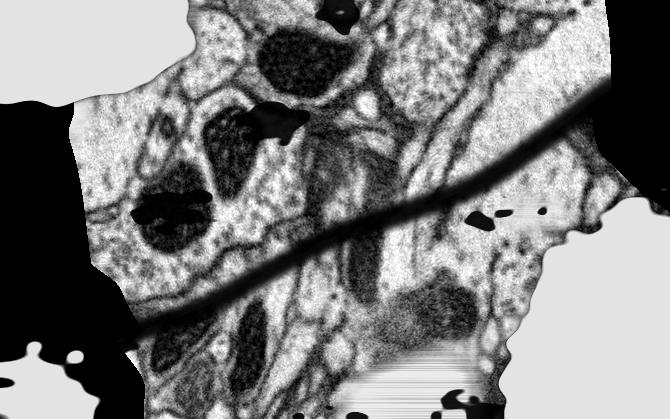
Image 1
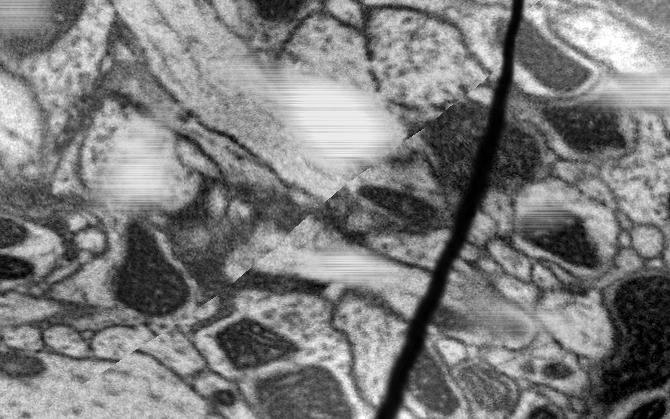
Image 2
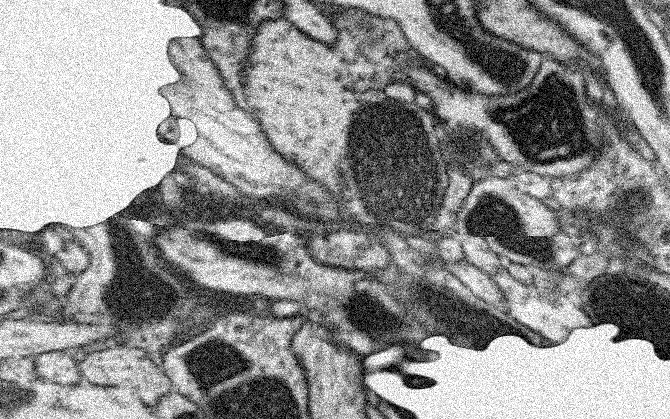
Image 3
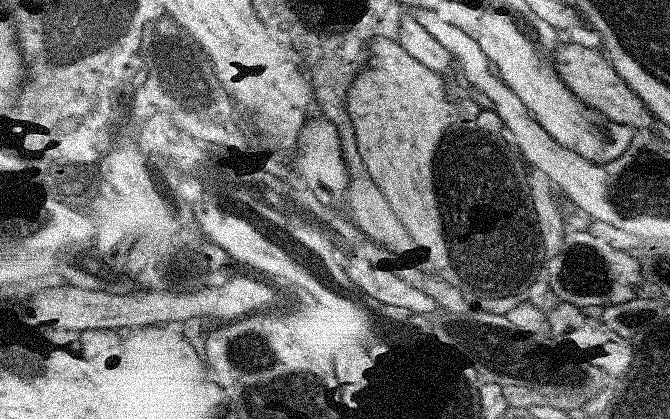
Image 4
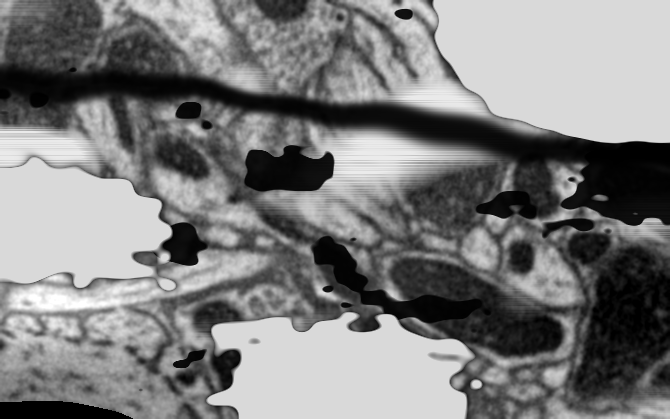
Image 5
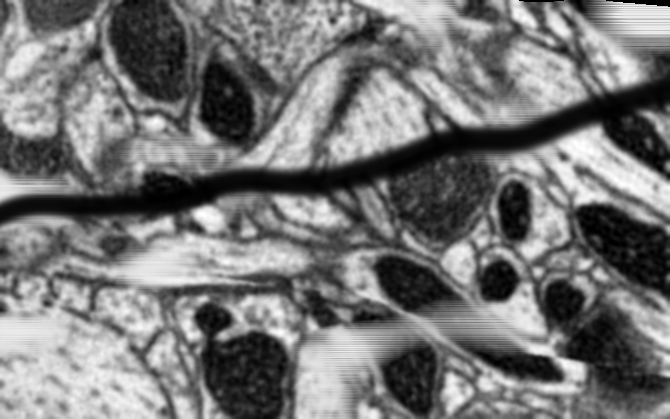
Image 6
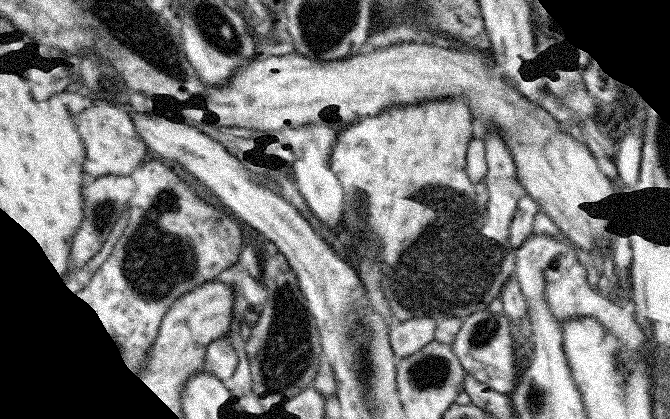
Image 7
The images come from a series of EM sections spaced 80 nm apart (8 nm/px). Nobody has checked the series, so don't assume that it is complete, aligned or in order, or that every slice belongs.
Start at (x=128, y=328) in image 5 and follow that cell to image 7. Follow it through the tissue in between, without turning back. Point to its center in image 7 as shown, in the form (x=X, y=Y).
(x=112, y=146)

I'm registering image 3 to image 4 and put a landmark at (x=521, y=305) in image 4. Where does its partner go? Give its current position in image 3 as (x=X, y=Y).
(x=454, y=251)

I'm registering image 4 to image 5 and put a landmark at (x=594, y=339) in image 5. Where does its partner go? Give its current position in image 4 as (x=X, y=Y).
(x=627, y=386)

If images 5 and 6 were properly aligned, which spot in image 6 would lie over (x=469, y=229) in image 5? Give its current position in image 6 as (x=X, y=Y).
(x=455, y=244)

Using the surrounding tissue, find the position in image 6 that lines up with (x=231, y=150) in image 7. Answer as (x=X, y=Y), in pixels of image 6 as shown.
(x=198, y=229)

